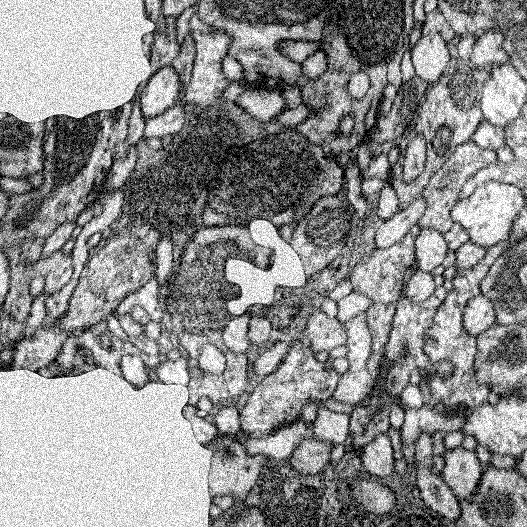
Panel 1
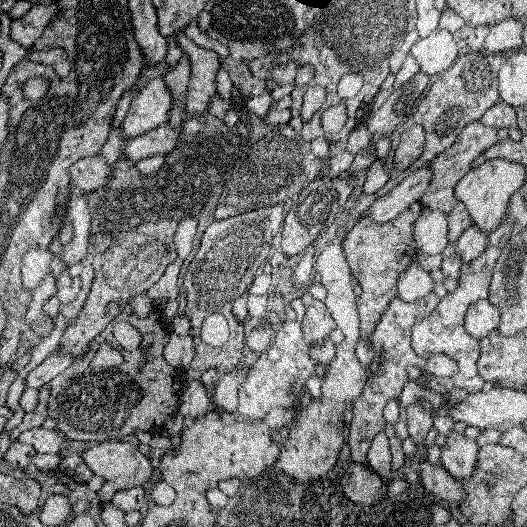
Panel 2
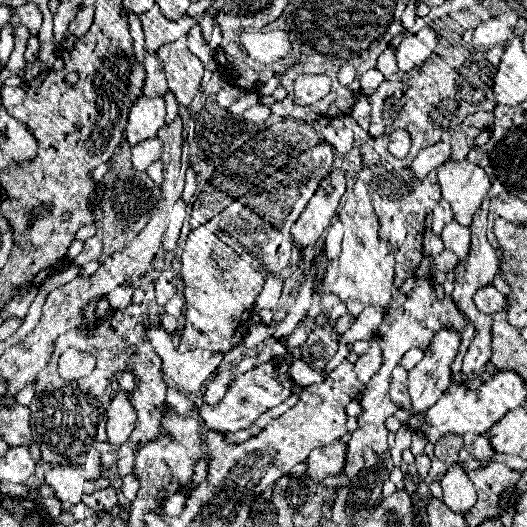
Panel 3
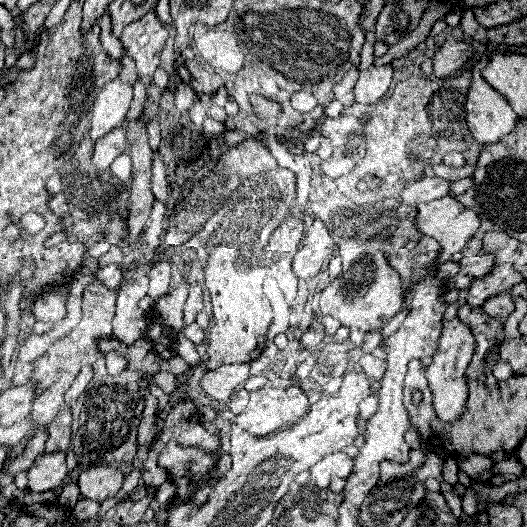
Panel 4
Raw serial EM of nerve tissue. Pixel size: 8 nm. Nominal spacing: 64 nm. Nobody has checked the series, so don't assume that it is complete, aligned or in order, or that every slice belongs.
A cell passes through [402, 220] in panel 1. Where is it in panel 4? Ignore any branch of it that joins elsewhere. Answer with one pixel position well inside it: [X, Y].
[431, 189]

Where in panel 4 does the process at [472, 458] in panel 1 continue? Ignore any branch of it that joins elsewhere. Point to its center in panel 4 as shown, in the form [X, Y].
[506, 523]

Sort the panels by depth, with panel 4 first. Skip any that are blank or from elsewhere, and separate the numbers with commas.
4, 3, 2, 1

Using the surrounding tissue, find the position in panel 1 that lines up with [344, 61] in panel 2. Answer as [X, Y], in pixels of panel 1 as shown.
[351, 57]

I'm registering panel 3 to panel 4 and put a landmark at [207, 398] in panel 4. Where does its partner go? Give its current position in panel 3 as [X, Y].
[176, 389]

